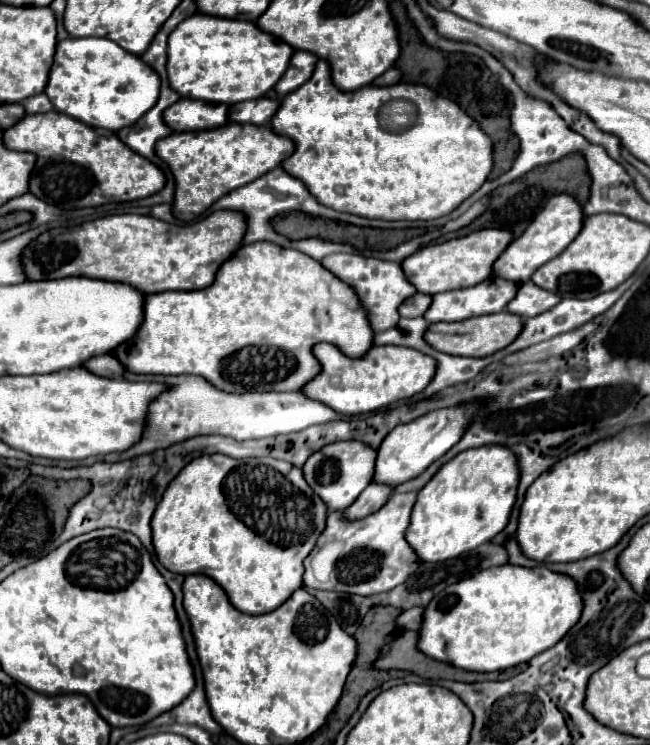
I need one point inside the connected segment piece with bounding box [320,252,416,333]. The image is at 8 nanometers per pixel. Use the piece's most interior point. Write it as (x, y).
(380, 285)

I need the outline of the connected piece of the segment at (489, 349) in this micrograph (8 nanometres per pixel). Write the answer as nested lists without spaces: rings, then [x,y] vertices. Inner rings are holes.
[[[500,311],[494,315],[464,319],[462,323],[432,323],[428,325],[424,339],[428,345],[432,345],[436,351],[442,351],[442,353],[462,355],[462,357],[486,357],[510,345],[510,341],[514,341],[514,337],[518,337],[520,331],[522,331],[522,319],[514,317],[512,313]]]

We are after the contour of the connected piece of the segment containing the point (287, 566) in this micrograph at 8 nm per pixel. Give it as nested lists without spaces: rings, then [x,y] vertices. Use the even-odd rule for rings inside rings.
[[[202,455],[192,459],[166,487],[152,517],[154,549],[158,561],[180,575],[206,575],[228,595],[230,603],[248,615],[270,613],[302,587],[302,561],[316,545],[326,525],[326,507],[306,485],[302,469],[272,457],[236,461],[226,455]]]

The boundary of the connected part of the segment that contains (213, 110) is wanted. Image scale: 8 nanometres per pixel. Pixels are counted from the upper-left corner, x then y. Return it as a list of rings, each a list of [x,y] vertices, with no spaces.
[[[180,99],[164,111],[162,119],[172,131],[200,131],[214,129],[226,123],[226,113],[226,105],[210,105],[206,101]]]

